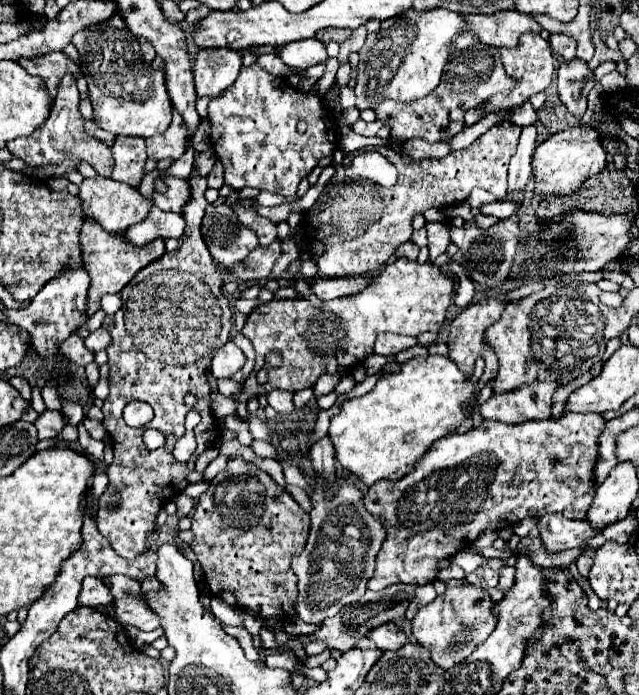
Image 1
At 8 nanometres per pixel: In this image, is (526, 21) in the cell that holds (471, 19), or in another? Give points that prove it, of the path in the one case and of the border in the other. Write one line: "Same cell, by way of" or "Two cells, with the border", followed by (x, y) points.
Same cell, by way of (498, 19)

